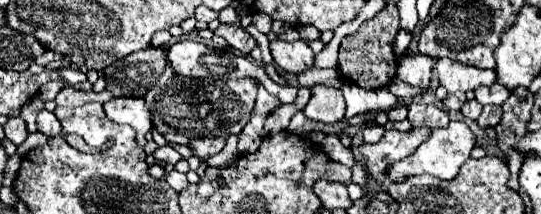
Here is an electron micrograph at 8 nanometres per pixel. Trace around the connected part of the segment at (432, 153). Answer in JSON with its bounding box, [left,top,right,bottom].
[388,121,476,183]

